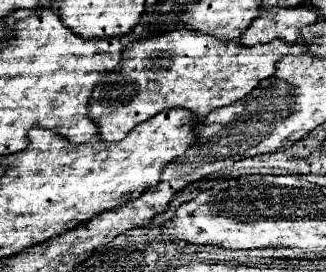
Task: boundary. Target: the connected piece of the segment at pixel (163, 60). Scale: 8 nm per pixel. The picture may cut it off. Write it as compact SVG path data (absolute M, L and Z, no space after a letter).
M173 30L161 38L149 38L147 42L133 42L125 50L125 62L121 70L105 74L93 102L89 104L89 116L101 126L101 140L123 140L131 128L149 120L151 116L169 108L189 108L195 116L205 116L215 108L229 106L245 98L263 78L273 76L277 62L285 54L305 54L309 44L271 40L265 44L243 46L239 40L219 40L213 34L199 30Z

